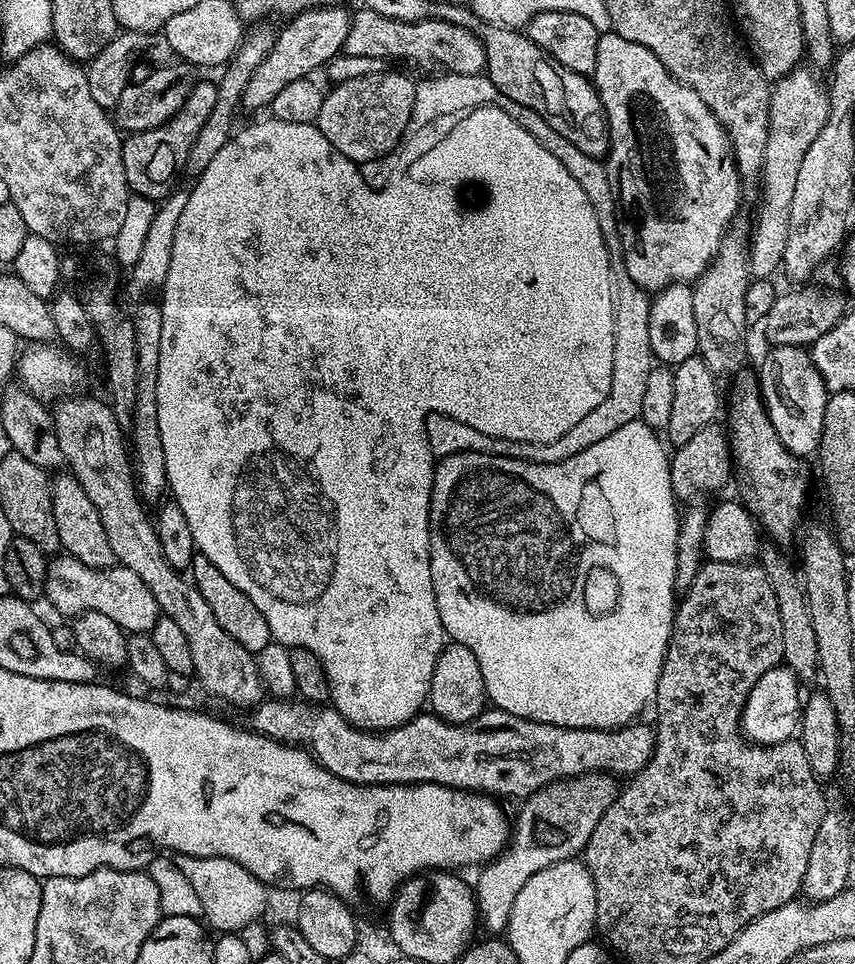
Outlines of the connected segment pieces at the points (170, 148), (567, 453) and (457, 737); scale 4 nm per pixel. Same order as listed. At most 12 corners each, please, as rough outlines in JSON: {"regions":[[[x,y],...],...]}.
{"regions":[[[193,83],[178,114],[127,137],[135,195],[160,202],[210,118],[218,90]],[[649,293],[614,294],[610,394],[549,444],[427,433],[433,457],[557,464],[637,419],[654,367]],[[265,699],[251,731],[351,784],[527,798],[631,778],[651,723],[563,728],[495,706],[365,732],[334,707]]]}

